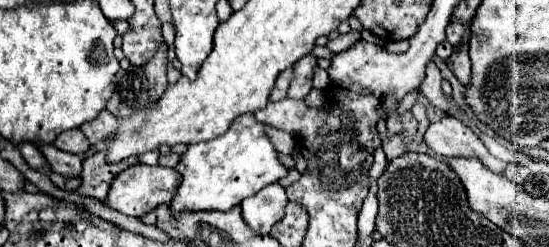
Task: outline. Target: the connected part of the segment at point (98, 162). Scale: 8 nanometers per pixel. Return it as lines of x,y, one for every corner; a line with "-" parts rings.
98,151
90,157
84,159
84,171
82,171
82,185
78,189
71,191
76,195
84,195
84,197
96,197
96,199
104,199
110,183
114,181
114,177
124,171
126,167
138,163
136,157
124,159
122,163
108,163
104,159
104,153

